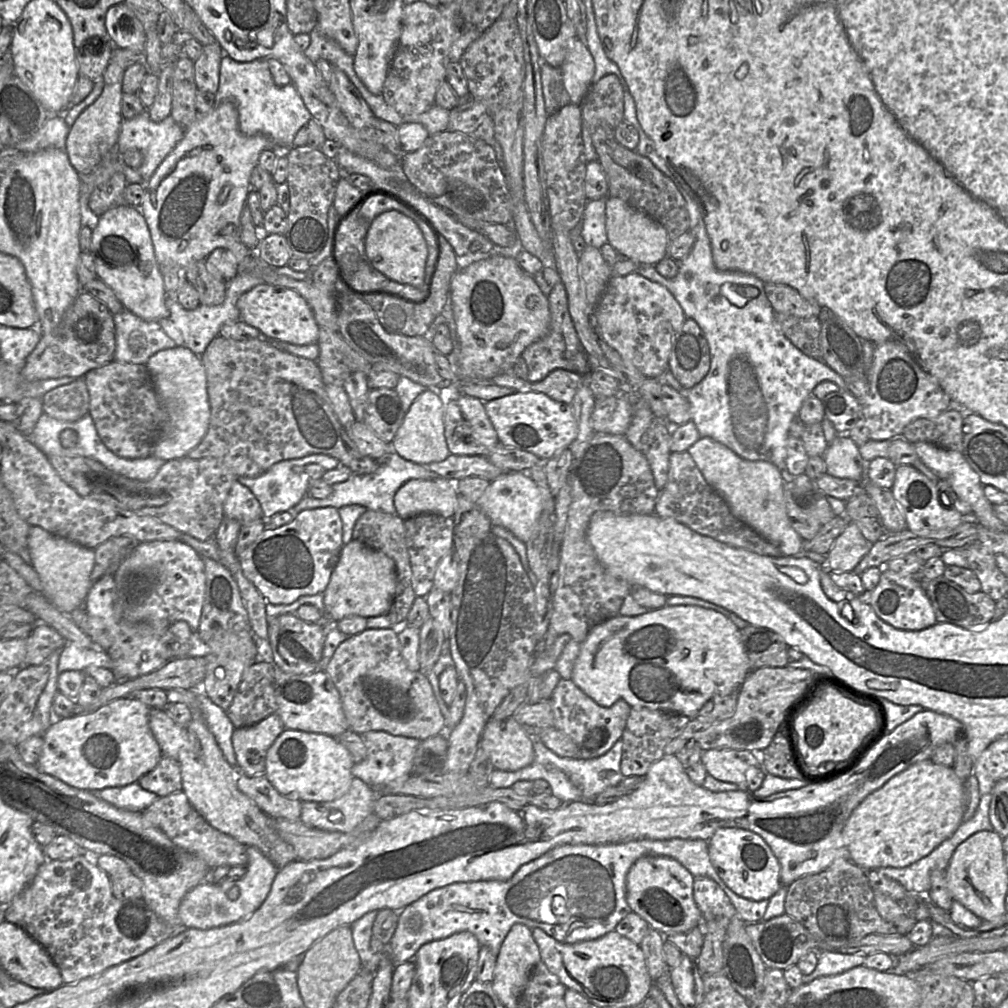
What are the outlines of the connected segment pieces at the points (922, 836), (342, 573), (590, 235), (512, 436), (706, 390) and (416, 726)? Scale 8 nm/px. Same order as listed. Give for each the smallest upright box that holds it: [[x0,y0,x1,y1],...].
[[842,759,965,871],[316,539,396,629],[580,198,608,249],[484,391,577,460],[634,128,848,485],[325,629,446,741]]

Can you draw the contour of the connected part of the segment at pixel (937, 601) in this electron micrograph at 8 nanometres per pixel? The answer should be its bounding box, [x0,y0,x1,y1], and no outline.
[926,575,996,629]

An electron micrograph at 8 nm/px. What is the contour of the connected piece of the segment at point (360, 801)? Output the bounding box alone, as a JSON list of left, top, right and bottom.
[301,777,376,833]

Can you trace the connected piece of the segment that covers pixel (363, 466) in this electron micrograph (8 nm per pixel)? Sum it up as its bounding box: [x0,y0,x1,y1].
[188,335,379,477]

